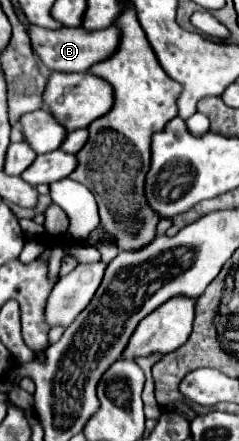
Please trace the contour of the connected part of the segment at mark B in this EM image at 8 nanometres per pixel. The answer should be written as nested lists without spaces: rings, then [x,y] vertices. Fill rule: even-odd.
[[[29,24],[27,26],[27,34],[29,34],[31,48],[33,48],[35,56],[51,72],[85,72],[93,64],[97,64],[99,60],[107,58],[107,54],[115,52],[117,38],[119,38],[119,30],[115,30],[113,26],[109,26],[105,30],[87,32],[83,28],[51,30],[51,28],[41,28],[41,26]]]

